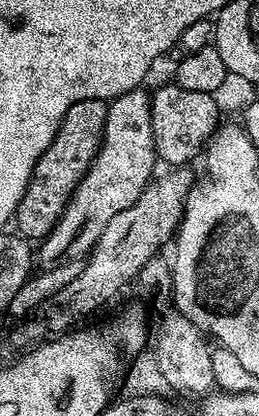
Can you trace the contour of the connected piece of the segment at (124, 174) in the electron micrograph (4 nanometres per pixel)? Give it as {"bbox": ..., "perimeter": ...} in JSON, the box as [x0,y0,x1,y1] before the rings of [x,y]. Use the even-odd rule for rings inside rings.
{"bbox":[44,87,158,257],"perimeter":[[[144,87],[131,89],[108,101],[104,138],[98,155],[86,171],[82,183],[74,191],[62,219],[58,219],[56,226],[44,238],[48,243],[48,249],[68,249],[68,253],[78,253],[84,257],[98,243],[102,231],[106,231],[106,223],[110,223],[110,219],[114,219],[114,215],[118,215],[118,211],[126,211],[126,207],[133,205],[153,180],[154,174],[157,172],[155,169],[156,165],[158,166],[158,158],[154,143],[154,123],[152,122],[152,93],[146,90],[147,88]]]}

